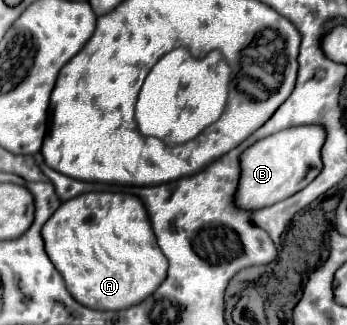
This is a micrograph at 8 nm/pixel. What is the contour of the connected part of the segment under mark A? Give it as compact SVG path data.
M84 193L60 205L60 211L42 227L46 253L62 273L68 291L78 303L90 309L128 309L152 295L166 279L168 259L156 243L144 203L128 193Z

